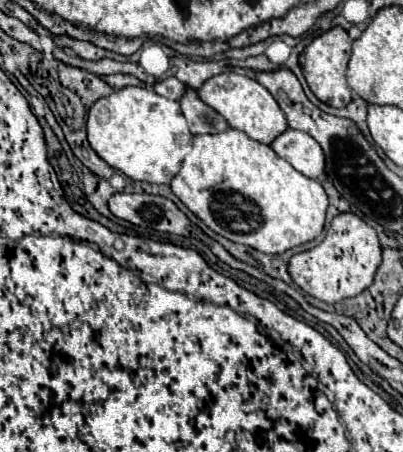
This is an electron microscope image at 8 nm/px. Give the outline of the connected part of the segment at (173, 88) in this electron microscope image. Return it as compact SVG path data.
M169 77L169 79L165 79L165 81L155 83L155 90L154 85L153 87L147 87L147 89L157 91L159 95L163 95L163 97L167 97L167 99L175 99L175 101L179 101L179 99L183 97L183 93L185 93L187 85L185 85L185 83L181 83L177 77Z

